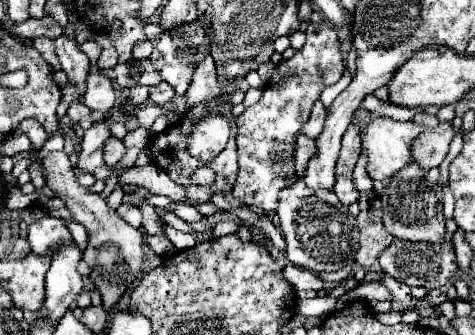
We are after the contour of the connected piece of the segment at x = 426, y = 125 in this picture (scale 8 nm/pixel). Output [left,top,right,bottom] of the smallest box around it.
[411,112,455,170]

